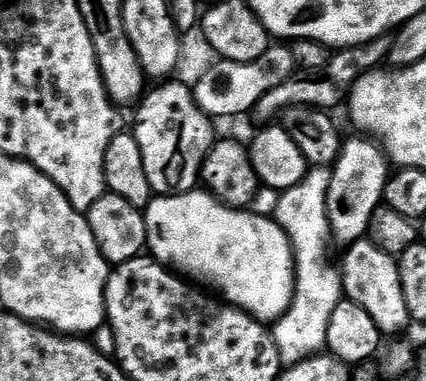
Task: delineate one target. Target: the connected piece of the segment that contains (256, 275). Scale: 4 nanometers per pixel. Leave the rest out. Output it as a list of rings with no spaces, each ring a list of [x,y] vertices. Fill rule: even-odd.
[[[199,188],[152,197],[143,215],[147,233],[146,249],[156,262],[170,268],[184,279],[204,287],[212,286],[216,290],[214,293],[236,310],[243,310],[260,320],[275,320],[284,313],[291,300],[295,266],[290,240],[274,217],[262,218],[259,214],[247,213],[251,212],[218,202],[211,194]]]

